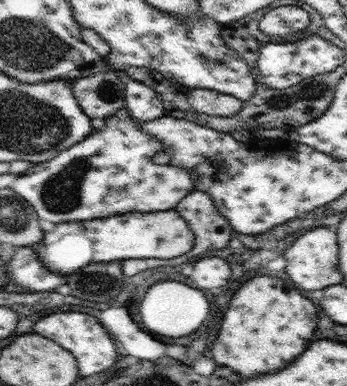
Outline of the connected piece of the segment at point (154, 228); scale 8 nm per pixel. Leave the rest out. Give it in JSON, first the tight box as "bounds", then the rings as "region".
{"bounds":[34,210,194,276],"region":[[[165,210],[159,212],[127,212],[93,220],[57,223],[52,231],[44,234],[42,241],[36,244],[34,248],[37,250],[39,261],[47,266],[47,270],[67,276],[77,271],[79,267],[85,267],[91,262],[109,263],[109,261],[121,261],[121,259],[149,259],[149,257],[173,259],[173,257],[187,253],[193,246],[194,233],[185,219],[177,213],[177,210]]]}

